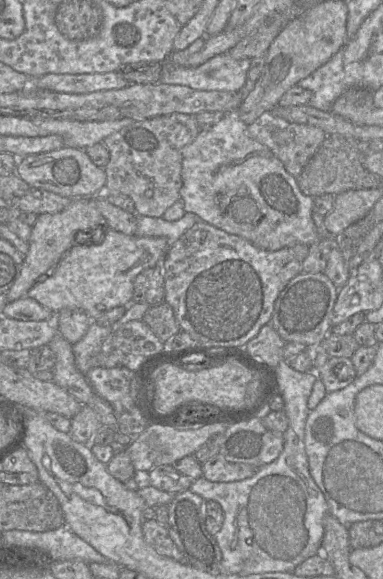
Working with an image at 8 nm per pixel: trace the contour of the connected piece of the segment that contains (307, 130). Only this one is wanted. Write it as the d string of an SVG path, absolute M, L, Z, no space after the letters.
M271 111L264 112L248 125L247 132L253 139L265 145L282 162L285 170L295 178L326 137L326 133L319 127L291 123L277 117Z

